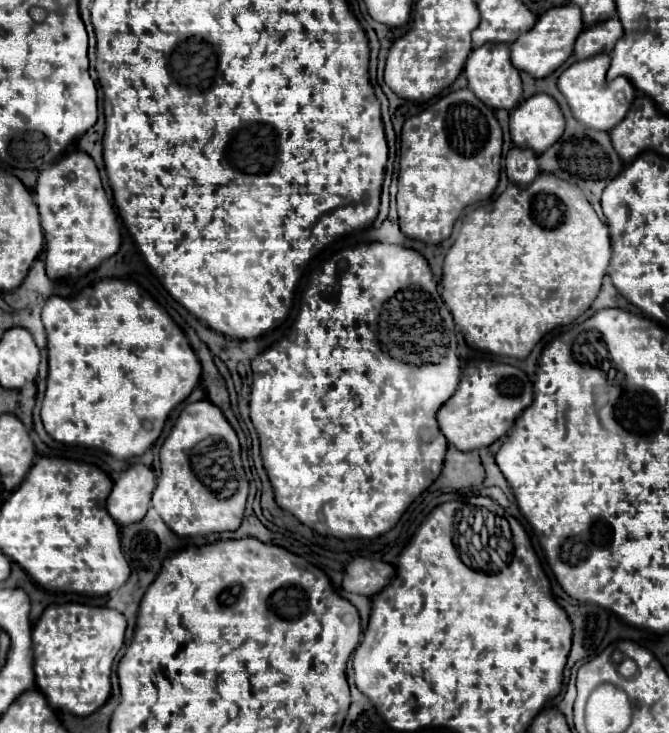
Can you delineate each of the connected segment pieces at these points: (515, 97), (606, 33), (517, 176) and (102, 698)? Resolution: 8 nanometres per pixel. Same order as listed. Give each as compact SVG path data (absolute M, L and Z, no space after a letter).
M486 43L478 49L474 49L468 55L466 67L464 67L464 75L468 79L468 87L472 89L472 93L486 103L488 107L494 109L514 109L522 97L522 81L520 81L520 73L518 69L512 67L510 63L510 47L506 43Z
M612 17L608 21L602 21L598 25L584 29L576 39L574 55L576 59L586 59L598 53L610 53L620 37L622 37L620 19Z
M512 147L506 155L506 175L516 185L528 185L540 173L536 153L532 149Z
M80 603L50 605L32 631L34 673L40 691L54 709L66 709L86 717L102 707L110 695L112 661L124 643L126 619L108 607Z

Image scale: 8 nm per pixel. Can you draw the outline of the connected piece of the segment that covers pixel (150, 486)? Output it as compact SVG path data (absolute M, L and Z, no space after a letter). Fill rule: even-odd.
M142 463L128 467L126 471L120 473L118 481L114 483L114 489L106 503L108 513L120 527L140 521L150 507L154 487L156 477L150 467Z

